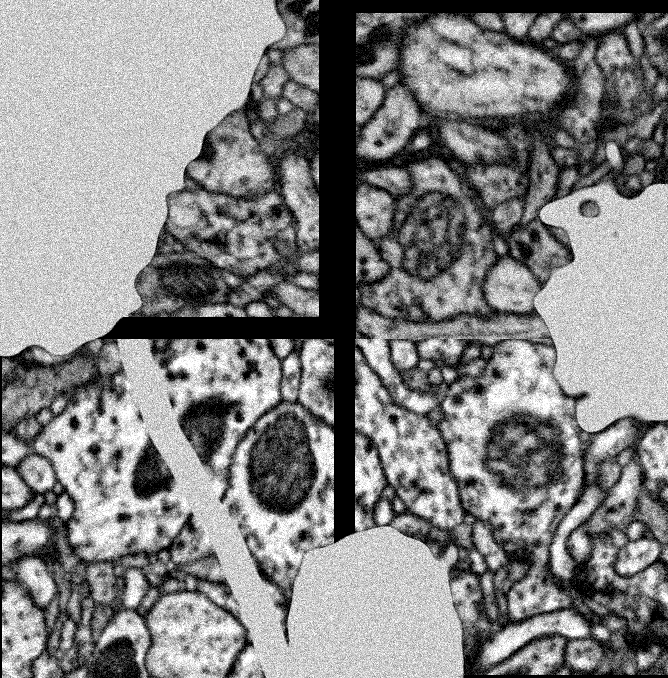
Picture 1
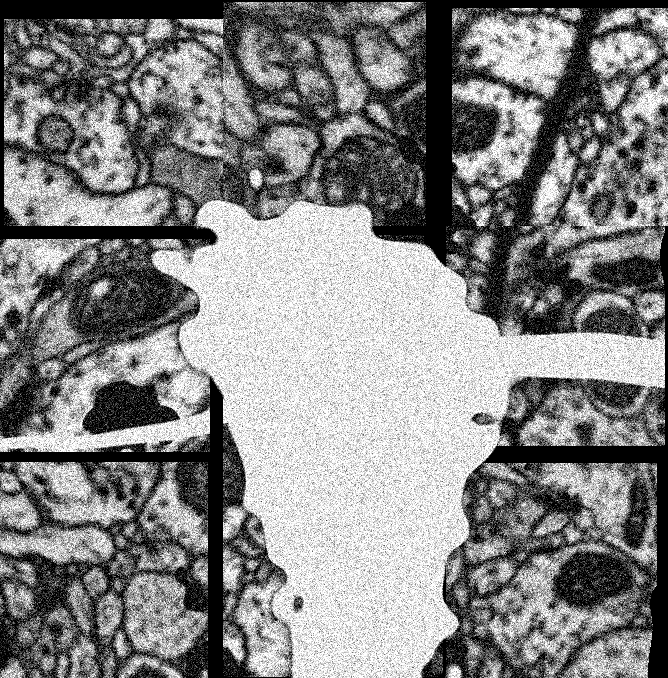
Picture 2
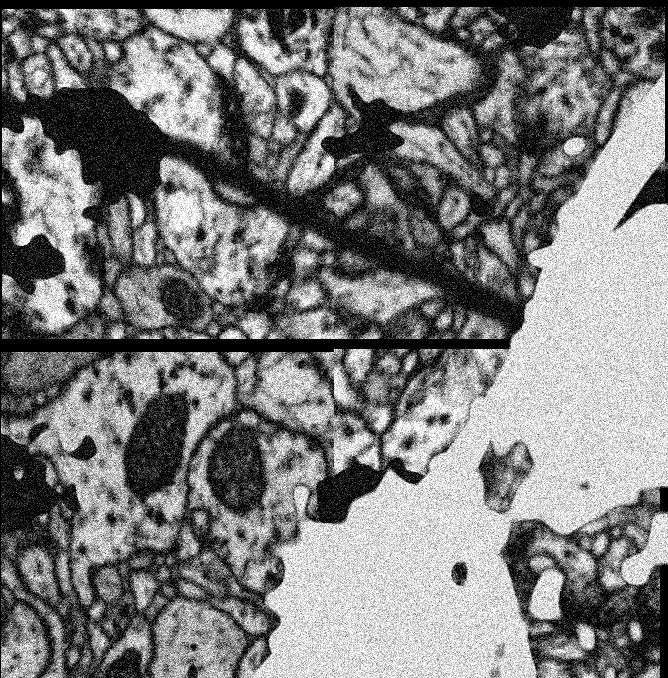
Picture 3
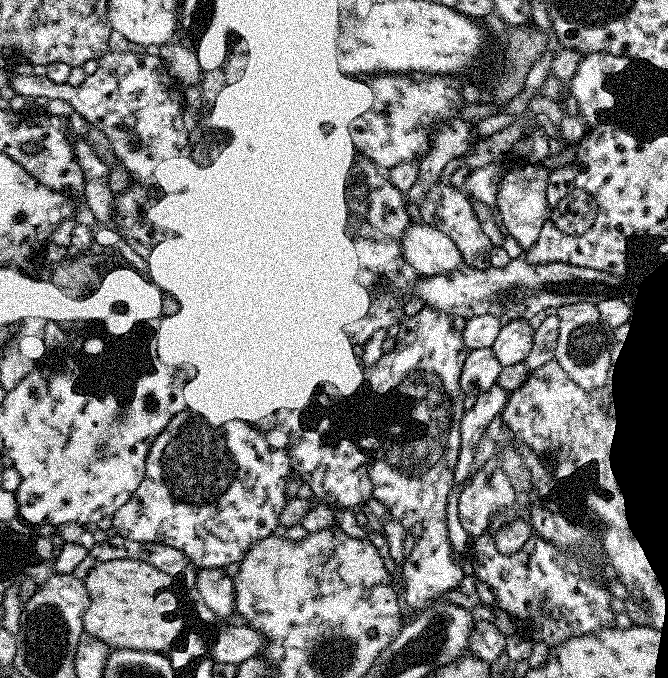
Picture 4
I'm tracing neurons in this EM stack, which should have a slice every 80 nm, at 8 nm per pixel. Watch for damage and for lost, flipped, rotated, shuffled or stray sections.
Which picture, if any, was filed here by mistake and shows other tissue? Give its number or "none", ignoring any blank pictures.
none

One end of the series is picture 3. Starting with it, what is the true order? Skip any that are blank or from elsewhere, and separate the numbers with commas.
3, 1, 4, 2

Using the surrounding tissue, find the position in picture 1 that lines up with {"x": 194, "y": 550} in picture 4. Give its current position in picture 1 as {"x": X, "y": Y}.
{"x": 275, "y": 568}

